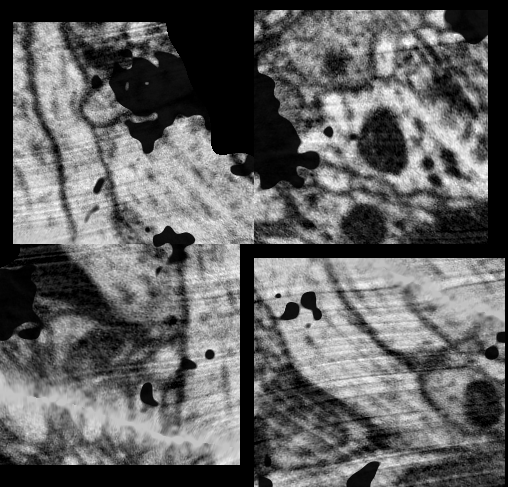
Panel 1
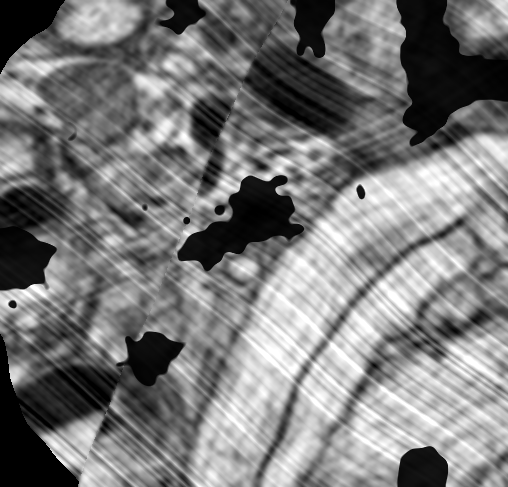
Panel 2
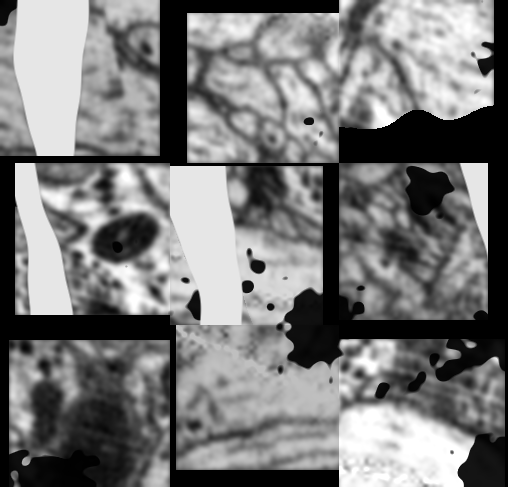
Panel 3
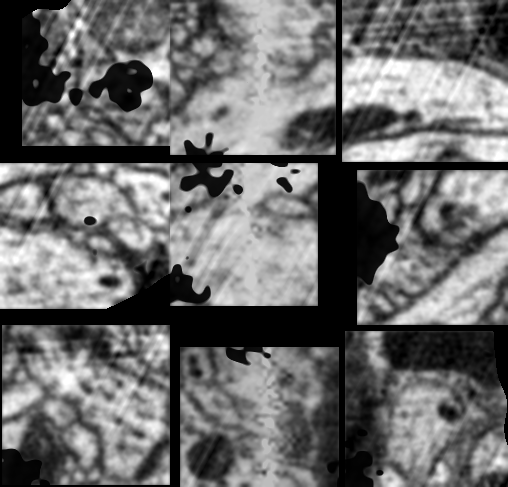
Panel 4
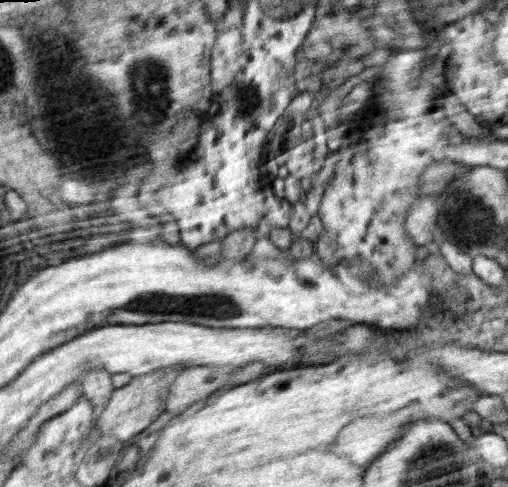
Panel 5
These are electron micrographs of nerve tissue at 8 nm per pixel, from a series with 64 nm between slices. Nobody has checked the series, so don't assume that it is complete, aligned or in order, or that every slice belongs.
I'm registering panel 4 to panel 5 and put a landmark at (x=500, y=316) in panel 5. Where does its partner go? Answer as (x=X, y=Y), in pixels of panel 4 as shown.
(x=399, y=258)

